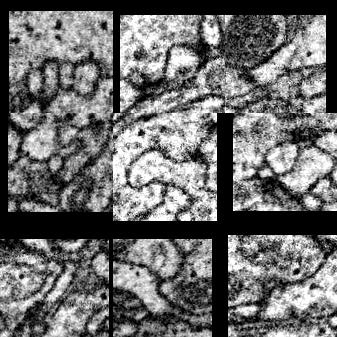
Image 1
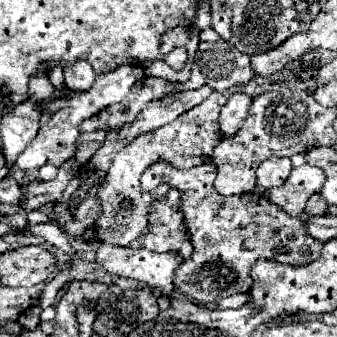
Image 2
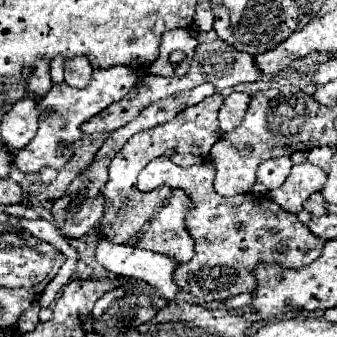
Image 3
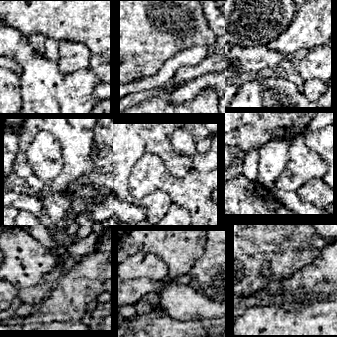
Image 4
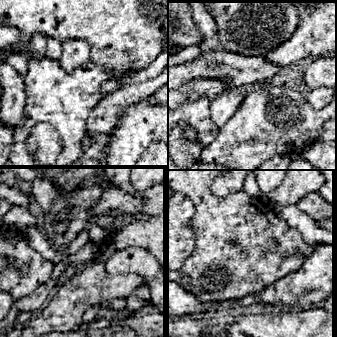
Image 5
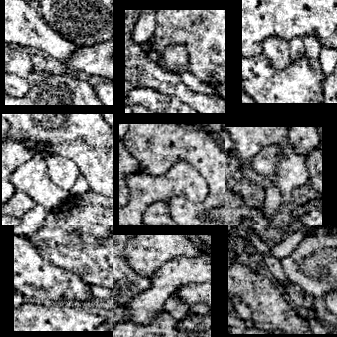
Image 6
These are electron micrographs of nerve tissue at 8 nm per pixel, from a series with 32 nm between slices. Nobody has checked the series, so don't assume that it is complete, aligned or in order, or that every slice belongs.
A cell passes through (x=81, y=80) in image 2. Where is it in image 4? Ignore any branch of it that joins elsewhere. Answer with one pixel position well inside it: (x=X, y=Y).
(x=74, y=56)

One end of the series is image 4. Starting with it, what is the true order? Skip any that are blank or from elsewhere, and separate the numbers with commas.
4, 5, 6, 1, 3, 2

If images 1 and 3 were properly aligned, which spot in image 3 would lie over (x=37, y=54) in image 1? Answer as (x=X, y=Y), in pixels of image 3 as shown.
(x=29, y=44)

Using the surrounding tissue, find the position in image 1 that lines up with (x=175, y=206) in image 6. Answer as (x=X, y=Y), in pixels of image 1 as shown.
(x=159, y=191)

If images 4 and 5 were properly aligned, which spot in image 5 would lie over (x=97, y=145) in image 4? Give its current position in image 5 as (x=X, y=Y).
(x=91, y=135)

